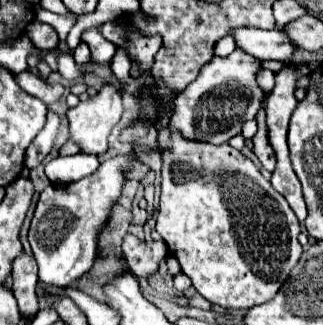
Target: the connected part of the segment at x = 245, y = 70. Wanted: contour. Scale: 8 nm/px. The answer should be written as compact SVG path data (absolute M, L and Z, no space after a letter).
M236 48L226 58L214 56L200 70L200 76L174 98L176 114L172 118L172 126L176 126L190 140L210 144L228 142L232 136L240 134L242 124L246 120L254 120L262 108L266 94L260 92L260 86L256 84L256 76L260 72L262 62L254 56L248 56L246 52L240 52L240 48Z

